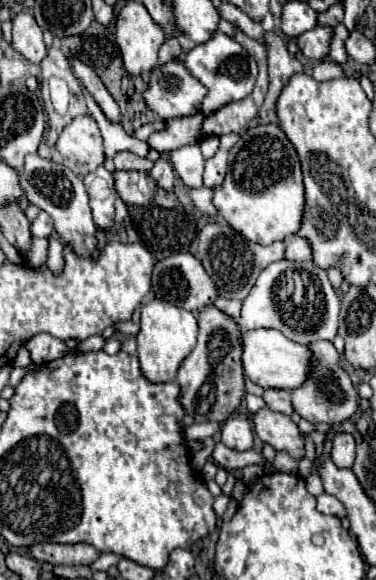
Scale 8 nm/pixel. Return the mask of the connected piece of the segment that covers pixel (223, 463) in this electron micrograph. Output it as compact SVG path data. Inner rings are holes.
M218 442L214 446L214 452L212 452L212 460L216 466L224 468L224 470L242 470L244 466L250 466L250 464L260 464L260 466L266 466L268 460L264 458L262 452L254 452L254 450L246 450L246 452L236 452L236 450L230 450L226 448L222 442Z

